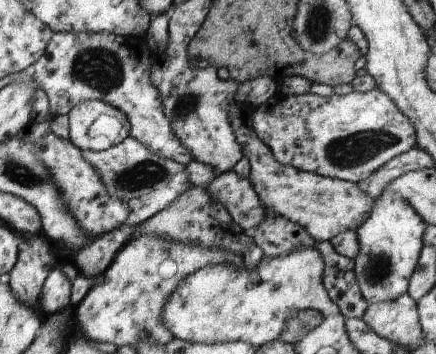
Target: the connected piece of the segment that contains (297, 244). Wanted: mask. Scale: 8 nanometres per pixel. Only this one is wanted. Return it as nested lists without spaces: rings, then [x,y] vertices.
[[[268,213],[267,218],[256,228],[252,237],[266,256],[287,256],[293,251],[314,248],[317,241],[301,225],[280,216]]]

